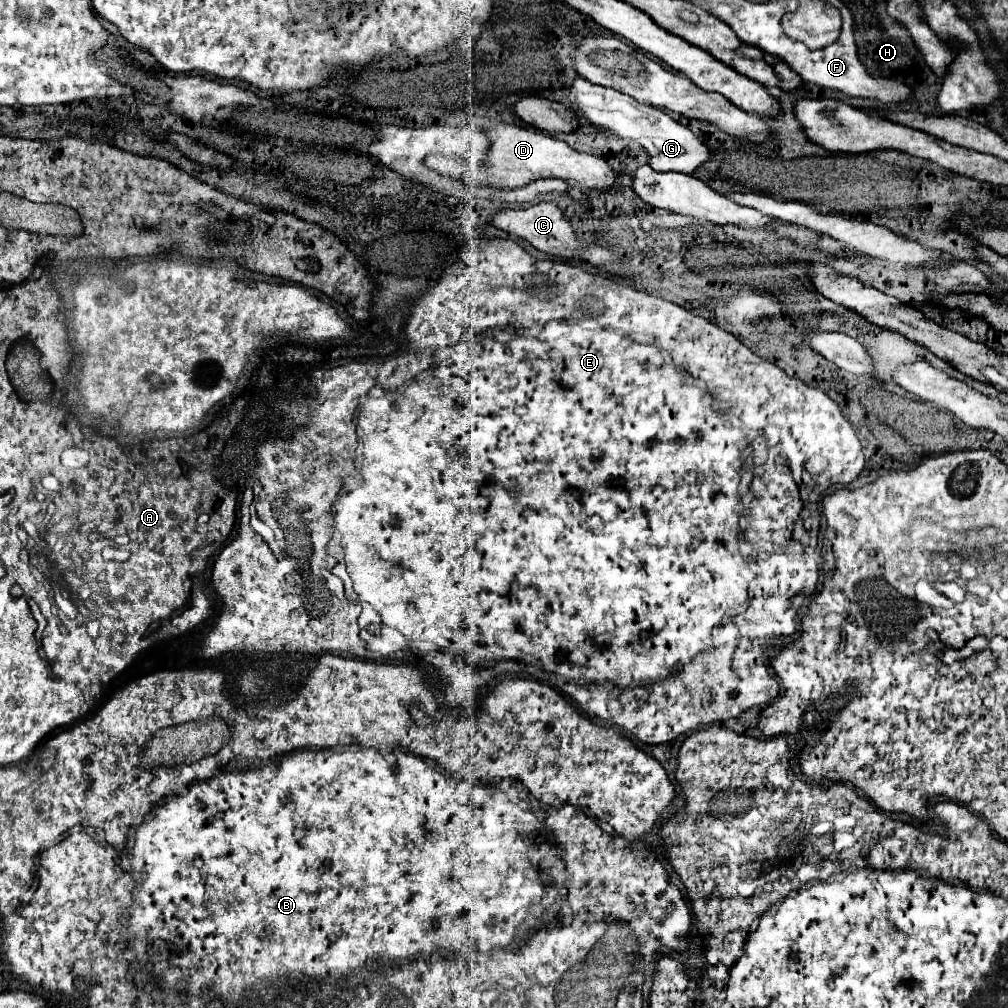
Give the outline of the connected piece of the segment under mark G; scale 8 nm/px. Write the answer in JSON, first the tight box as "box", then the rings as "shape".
{"box":[567,77,709,175],"shape":[[[581,77],[573,79],[573,83],[567,85],[567,91],[567,101],[571,105],[577,105],[577,111],[581,111],[591,125],[611,131],[621,139],[633,139],[641,143],[645,151],[651,155],[649,165],[655,171],[679,171],[689,175],[709,159],[709,149],[703,145],[703,141],[697,135],[693,135],[691,129],[673,121],[665,111],[657,107],[637,103],[621,91],[593,85]]]}

